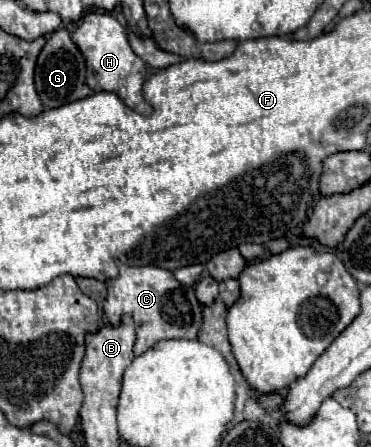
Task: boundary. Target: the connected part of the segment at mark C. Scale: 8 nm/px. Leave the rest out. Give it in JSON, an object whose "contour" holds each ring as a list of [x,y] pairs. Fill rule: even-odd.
{"contour":[[[118,264],[118,268],[120,268],[118,278],[106,280],[108,298],[104,300],[104,314],[106,314],[106,318],[108,318],[108,322],[112,326],[120,326],[122,316],[130,316],[134,320],[136,334],[138,334],[136,344],[134,344],[134,354],[136,356],[144,354],[148,348],[152,348],[160,340],[194,340],[194,338],[198,338],[198,332],[200,332],[200,326],[202,326],[202,306],[200,306],[200,302],[194,296],[194,288],[182,286],[172,276],[172,272],[160,270],[156,266],[136,268],[136,266]]]}

